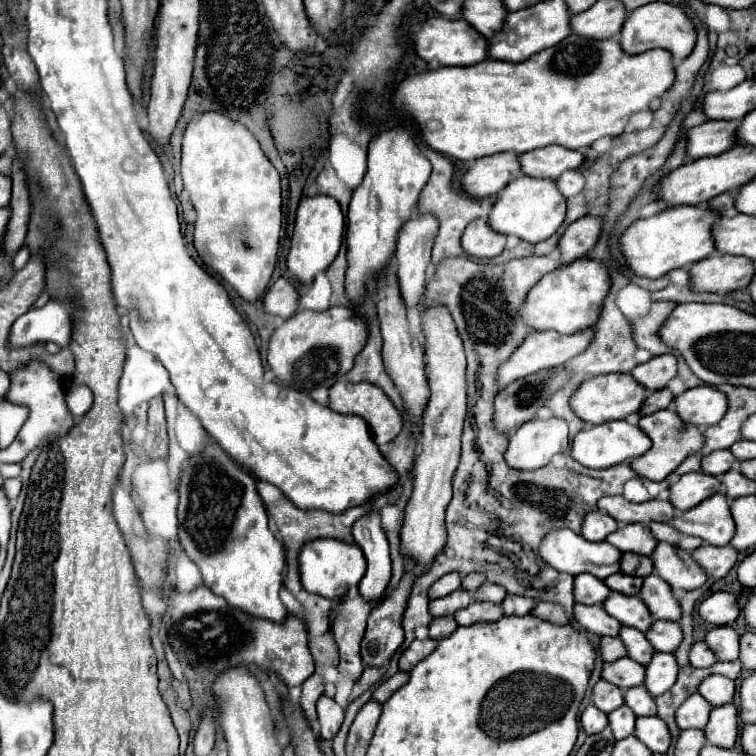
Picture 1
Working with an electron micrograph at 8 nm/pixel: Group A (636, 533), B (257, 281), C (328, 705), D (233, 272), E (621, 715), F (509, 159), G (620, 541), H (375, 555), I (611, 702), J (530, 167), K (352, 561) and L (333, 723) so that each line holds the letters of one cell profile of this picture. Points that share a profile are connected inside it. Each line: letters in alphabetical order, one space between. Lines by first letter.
A G
B D
C L
E
F
H
I
J
K

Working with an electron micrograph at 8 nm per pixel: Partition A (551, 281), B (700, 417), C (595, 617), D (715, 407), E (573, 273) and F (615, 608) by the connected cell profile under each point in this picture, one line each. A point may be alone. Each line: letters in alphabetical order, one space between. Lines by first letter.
A E
B D
C
F

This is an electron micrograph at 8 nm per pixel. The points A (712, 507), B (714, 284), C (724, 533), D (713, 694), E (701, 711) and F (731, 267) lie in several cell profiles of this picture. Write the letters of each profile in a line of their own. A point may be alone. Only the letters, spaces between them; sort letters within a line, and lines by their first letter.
A C
B F
D
E

